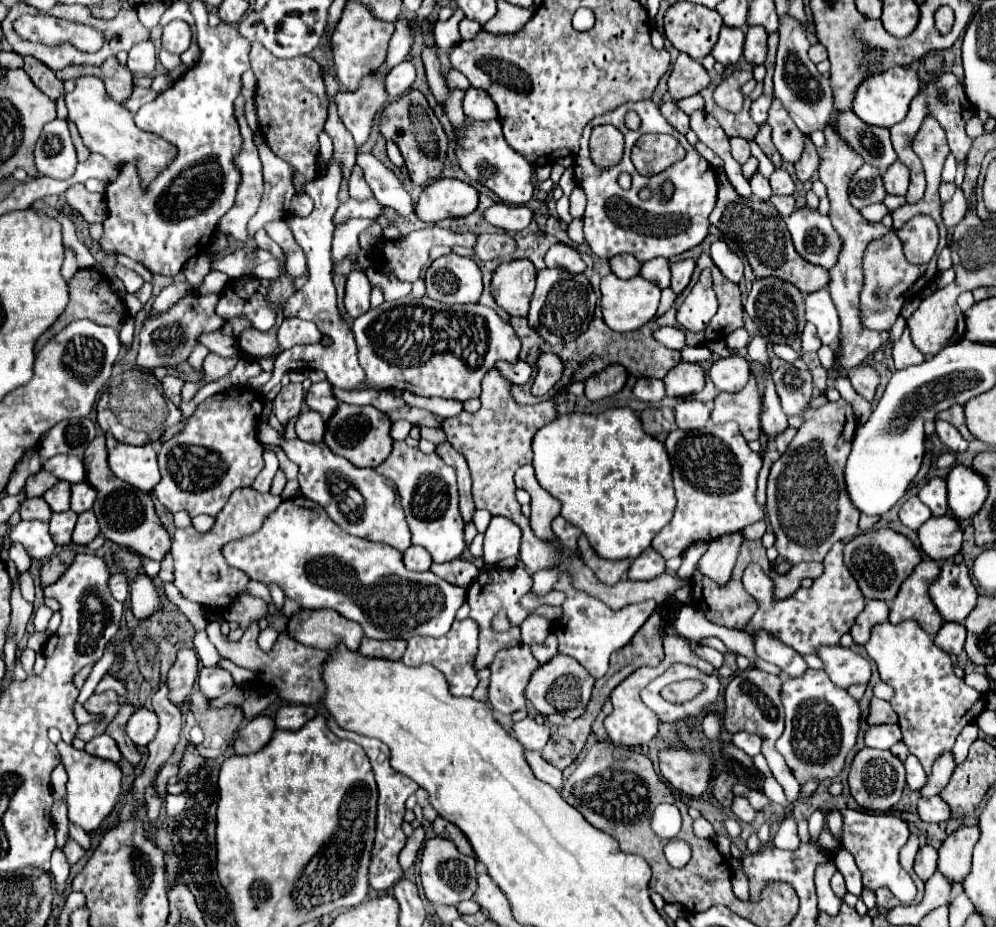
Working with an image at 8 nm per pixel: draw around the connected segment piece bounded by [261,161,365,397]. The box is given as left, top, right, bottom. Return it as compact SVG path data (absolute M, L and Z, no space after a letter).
M333 161L333 165L327 169L325 177L321 177L321 181L311 181L305 184L305 193L309 193L315 201L315 209L309 217L287 217L285 223L289 225L289 229L293 231L295 243L303 249L303 253L307 255L307 267L309 267L309 281L307 285L303 285L303 289L299 289L287 303L281 308L285 317L299 317L299 319L307 319L313 323L319 323L319 331L329 335L333 339L331 347L323 347L323 345L295 345L287 351L283 351L277 359L275 359L273 374L266 384L261 388L261 395L266 397L270 390L279 382L283 373L293 371L293 369L301 369L301 371L309 371L309 369L321 369L327 375L327 381L333 387L339 389L357 389L363 381L365 381L365 371L361 371L361 365L357 361L357 345L355 345L355 337L353 331L349 329L349 325L341 319L339 309L337 309L337 295L335 295L335 287L331 281L331 239L333 239L333 211L337 211L339 207L339 199L337 199L337 183L341 183L341 167L337 167L337 161Z

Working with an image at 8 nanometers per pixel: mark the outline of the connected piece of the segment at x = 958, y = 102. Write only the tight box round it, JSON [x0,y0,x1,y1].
[891,73,973,203]

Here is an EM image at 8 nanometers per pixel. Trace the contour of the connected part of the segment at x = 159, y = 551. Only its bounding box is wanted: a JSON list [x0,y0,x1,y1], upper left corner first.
[85,433,171,561]

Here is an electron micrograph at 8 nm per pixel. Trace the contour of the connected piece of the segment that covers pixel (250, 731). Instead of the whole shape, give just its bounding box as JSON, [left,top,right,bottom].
[233,715,275,755]

